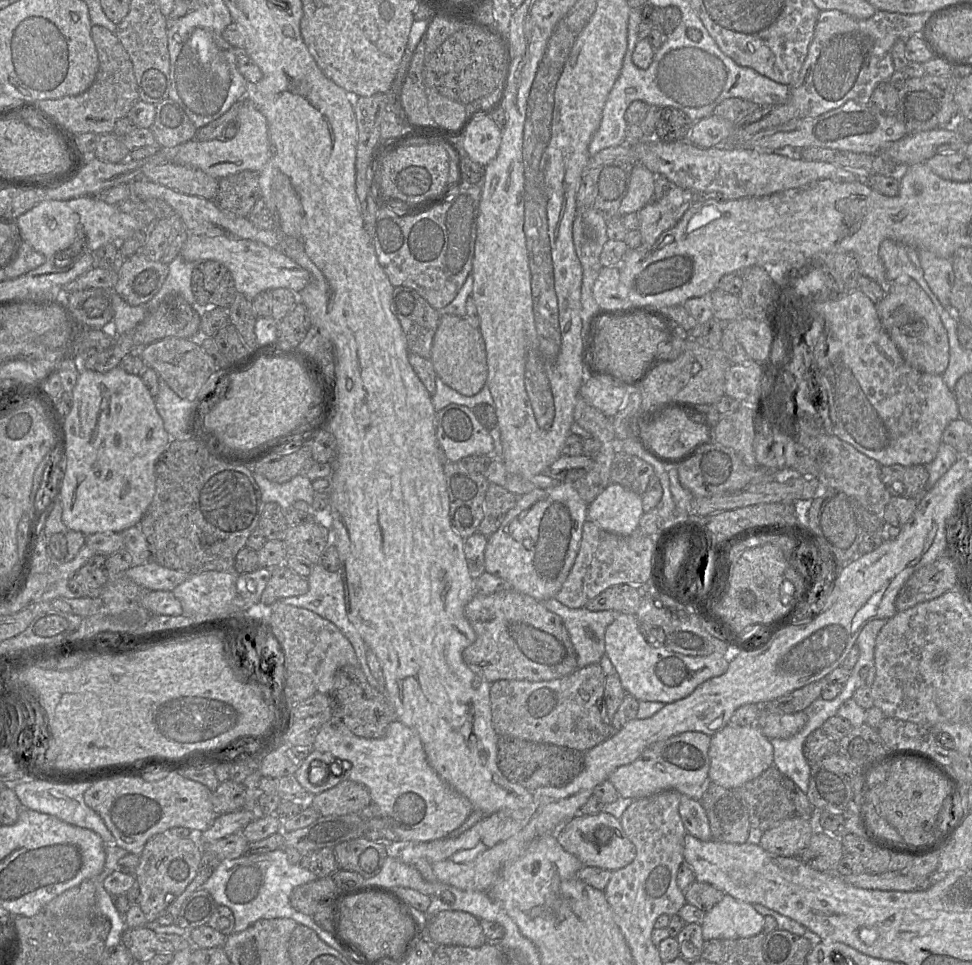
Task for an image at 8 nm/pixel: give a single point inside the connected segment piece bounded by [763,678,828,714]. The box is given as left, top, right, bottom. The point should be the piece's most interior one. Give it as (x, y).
(799, 699)

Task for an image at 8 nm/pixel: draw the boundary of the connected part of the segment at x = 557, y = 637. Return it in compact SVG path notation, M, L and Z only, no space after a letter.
M513 589L490 595L475 593L464 614L476 639L463 650L462 658L483 680L549 681L578 669L577 655L562 619L527 594Z

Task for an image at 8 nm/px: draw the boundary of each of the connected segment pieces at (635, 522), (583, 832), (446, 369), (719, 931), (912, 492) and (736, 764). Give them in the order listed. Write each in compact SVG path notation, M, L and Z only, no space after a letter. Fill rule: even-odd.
M610 483L587 508L588 520L607 532L623 536L638 529L643 514L642 495L616 483Z
M599 812L594 815L577 815L565 822L556 832L556 838L564 850L576 856L583 866L598 867L610 871L619 870L629 865L636 856L636 848L625 834L620 819Z
M442 314L434 336L431 362L436 375L450 388L464 396L474 396L486 384L487 361L483 337L465 317Z
M725 894L719 903L706 912L701 926L705 941L745 938L762 932L764 916L752 904Z
M922 464L911 466L882 465L880 479L891 496L918 499L926 492L928 471L926 466Z
M727 724L711 736L709 759L708 781L725 788L737 788L758 777L773 765L773 746L771 740L755 724L751 726Z

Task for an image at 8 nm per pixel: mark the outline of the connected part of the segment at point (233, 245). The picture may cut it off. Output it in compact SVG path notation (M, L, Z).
M188 234L179 254L192 263L203 260L221 263L230 272L237 292L249 299L255 298L263 291L272 291L277 288L287 288L299 293L310 281L309 272L280 250L234 236Z

